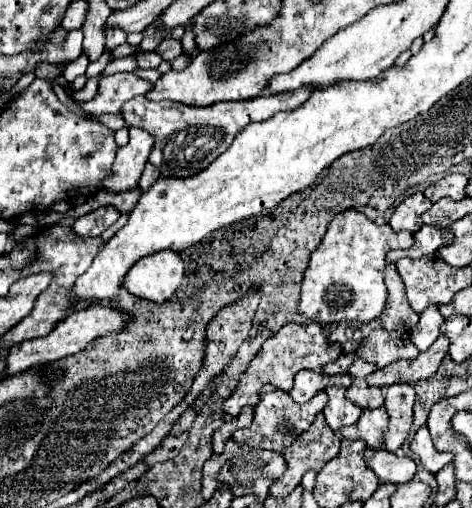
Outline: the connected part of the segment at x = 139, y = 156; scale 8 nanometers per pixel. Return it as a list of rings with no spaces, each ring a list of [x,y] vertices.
[[[129,128],[129,142],[117,150],[117,158],[113,162],[113,170],[105,182],[105,188],[111,192],[123,192],[131,186],[137,186],[151,150],[151,134],[141,128]]]

